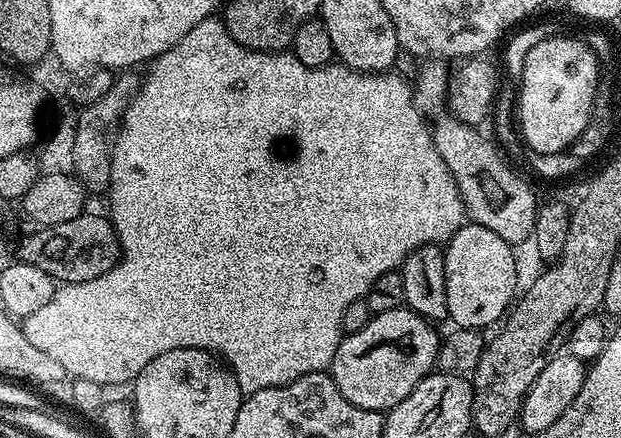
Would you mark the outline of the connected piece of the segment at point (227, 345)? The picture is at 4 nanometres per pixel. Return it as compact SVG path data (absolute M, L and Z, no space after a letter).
M216 16L203 19L203 23L191 27L191 31L187 31L187 35L183 35L183 39L179 39L179 43L175 47L171 47L163 55L154 57L148 69L149 77L146 81L143 81L139 91L133 94L129 105L125 108L125 115L121 119L119 132L116 134L113 143L111 179L107 190L107 198L109 197L109 210L107 210L107 213L121 244L121 260L111 271L105 272L98 279L91 279L87 283L81 284L62 284L54 290L46 306L39 307L39 310L27 317L21 325L30 343L55 361L58 361L65 369L66 374L72 377L89 380L91 383L96 383L101 387L125 382L128 384L141 373L143 367L151 363L152 359L166 354L167 351L183 349L207 350L208 353L216 355L233 372L242 394L245 395L255 391L266 390L267 387L286 385L308 373L320 373L328 370L332 366L333 356L343 336L341 331L343 311L347 311L347 307L351 307L351 303L362 300L368 295L371 291L371 283L375 283L375 279L379 279L379 275L387 275L400 270L401 264L407 259L407 255L411 255L411 251L415 251L421 245L447 243L453 238L455 231L459 231L462 225L466 224L467 214L465 205L461 202L461 193L457 189L457 180L453 178L447 163L443 163L443 155L439 155L439 151L435 147L433 130L421 110L418 109L417 102L413 99L413 85L410 82L405 82L397 74L397 71L359 73L357 70L349 68L348 65L340 63L312 69L303 63L299 63L299 59L289 51L262 53L256 49L243 47L227 31L224 20L218 19Z

